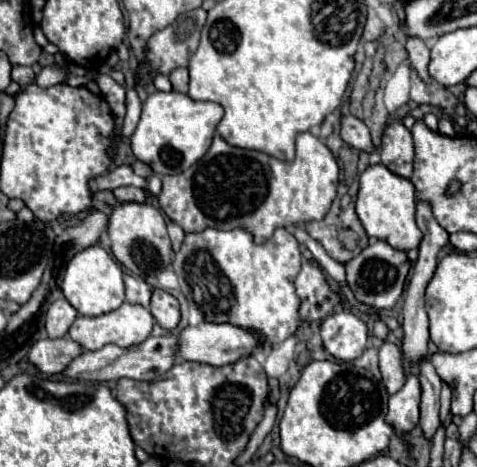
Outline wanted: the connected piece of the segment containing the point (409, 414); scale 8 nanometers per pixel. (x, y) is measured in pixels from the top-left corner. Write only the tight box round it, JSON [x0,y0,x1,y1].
[385,375,421,437]

